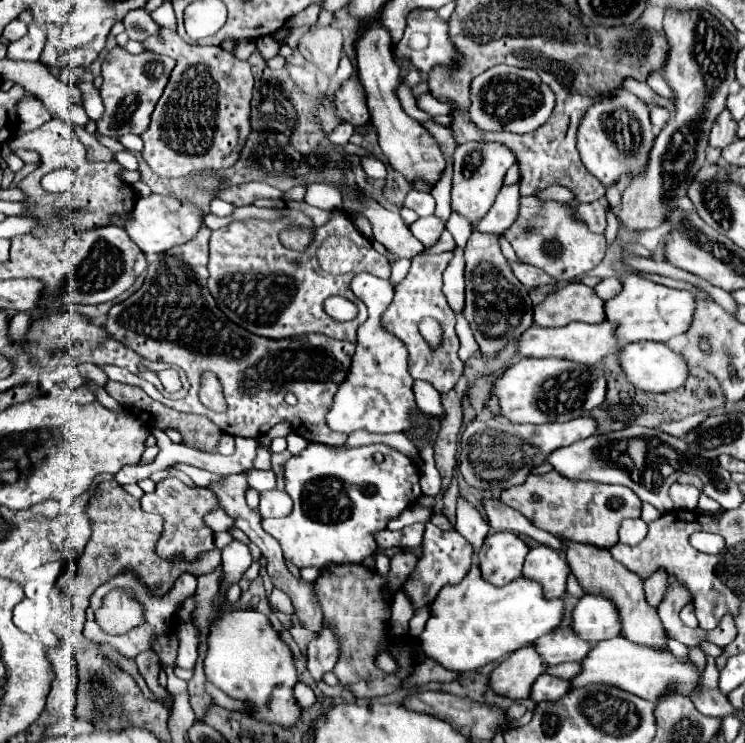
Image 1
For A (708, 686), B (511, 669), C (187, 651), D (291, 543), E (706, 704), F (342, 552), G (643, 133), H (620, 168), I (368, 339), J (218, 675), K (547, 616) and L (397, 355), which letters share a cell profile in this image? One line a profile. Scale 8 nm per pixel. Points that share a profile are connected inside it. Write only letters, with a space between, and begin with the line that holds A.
A E
B
C
D F
G H
I L
J
K

